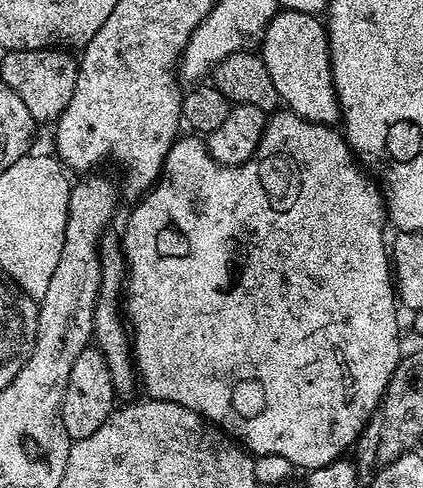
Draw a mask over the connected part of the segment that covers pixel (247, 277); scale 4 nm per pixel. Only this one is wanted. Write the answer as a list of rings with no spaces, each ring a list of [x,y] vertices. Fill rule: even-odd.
[[[293,113],[287,114],[286,119],[286,159],[278,155],[270,155],[267,159],[255,158],[249,163],[241,163],[238,167],[221,167],[209,153],[206,152],[206,144],[201,138],[185,139],[179,137],[174,140],[172,149],[166,158],[166,164],[162,167],[162,173],[157,183],[142,196],[141,200],[133,204],[134,212],[126,223],[126,232],[120,235],[120,242],[128,268],[128,278],[124,283],[124,315],[128,320],[129,330],[132,332],[132,354],[137,378],[140,387],[146,390],[145,394],[152,399],[168,401],[180,405],[189,411],[195,411],[208,423],[226,432],[231,439],[237,441],[247,452],[255,456],[275,455],[284,457],[284,461],[290,463],[291,468],[306,467],[307,472],[315,471],[318,467],[327,467],[335,459],[345,456],[346,450],[358,439],[358,434],[366,427],[370,418],[375,418],[379,410],[386,386],[403,358],[402,351],[398,348],[398,319],[394,316],[394,303],[396,305],[396,287],[392,282],[392,259],[388,254],[388,237],[382,230],[388,227],[388,207],[384,202],[383,192],[379,184],[356,162],[354,152],[350,150],[345,138],[333,126],[325,123],[309,123],[307,119],[301,119]]]

